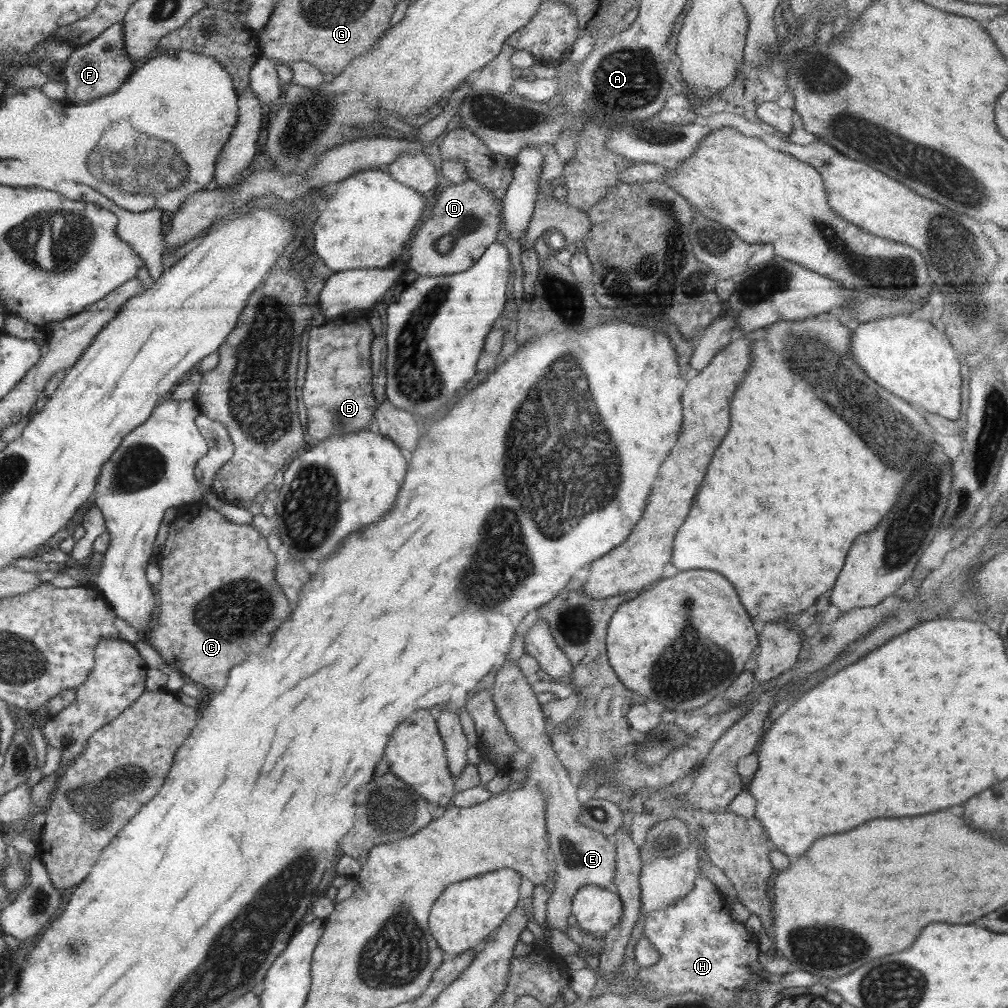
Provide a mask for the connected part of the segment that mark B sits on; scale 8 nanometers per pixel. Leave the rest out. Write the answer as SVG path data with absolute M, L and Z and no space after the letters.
M356 316L356 322L338 318L328 320L326 325L310 328L309 334L308 370L302 388L302 400L308 408L308 434L322 440L330 435L373 427L377 402L372 384L370 348L375 336L371 325L362 316Z

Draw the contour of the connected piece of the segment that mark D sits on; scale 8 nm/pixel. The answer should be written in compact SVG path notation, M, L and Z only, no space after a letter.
M469 179L440 186L431 196L430 204L433 204L430 218L411 240L408 270L421 276L452 275L468 270L484 254L486 247L496 241L503 220L503 200L496 200L480 182Z

